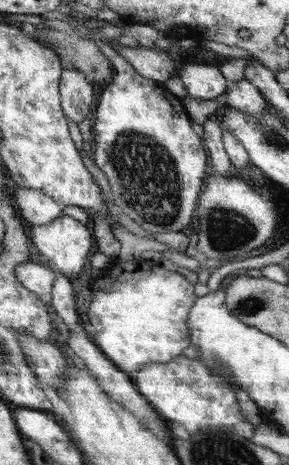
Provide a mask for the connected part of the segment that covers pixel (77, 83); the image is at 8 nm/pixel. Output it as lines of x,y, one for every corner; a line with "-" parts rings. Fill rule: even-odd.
65,68
65,73
61,74
60,90
64,115
77,124
84,121
90,114
95,95
93,84
87,82
87,76
75,68

